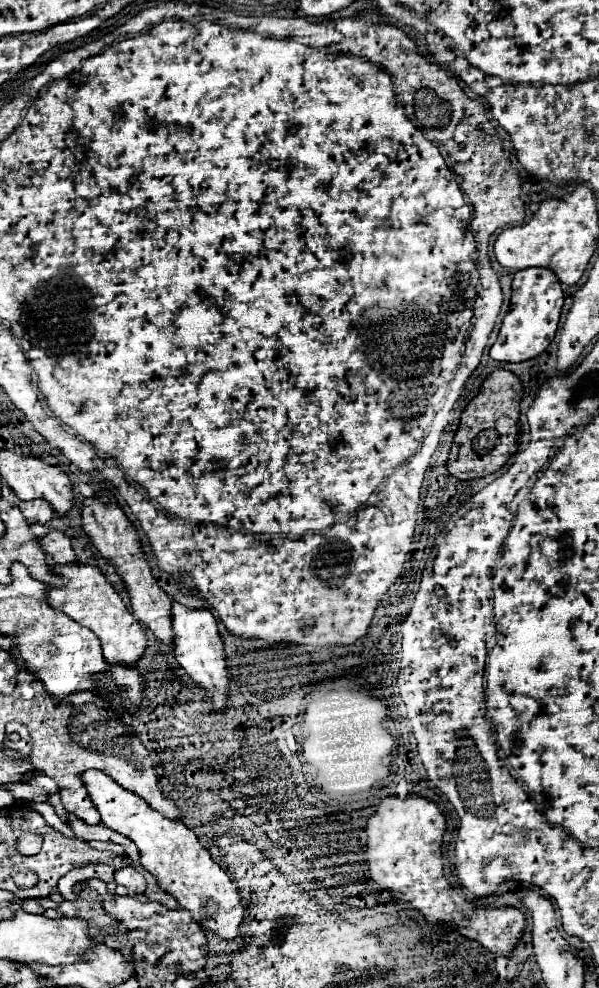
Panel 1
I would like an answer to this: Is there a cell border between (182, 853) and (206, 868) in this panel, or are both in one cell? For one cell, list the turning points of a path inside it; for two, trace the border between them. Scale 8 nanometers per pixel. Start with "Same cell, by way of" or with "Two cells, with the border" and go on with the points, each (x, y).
Same cell, by way of (190, 867)

